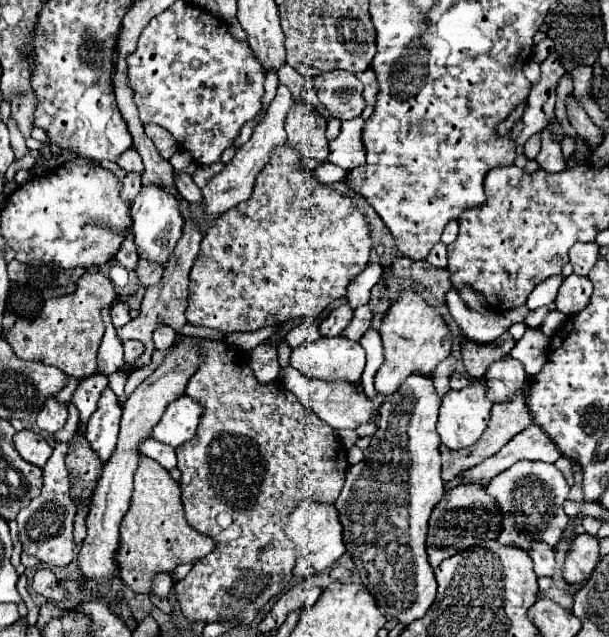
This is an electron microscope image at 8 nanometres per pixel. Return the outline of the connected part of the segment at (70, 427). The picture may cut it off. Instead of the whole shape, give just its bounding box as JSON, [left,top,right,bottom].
[54,402,79,442]

